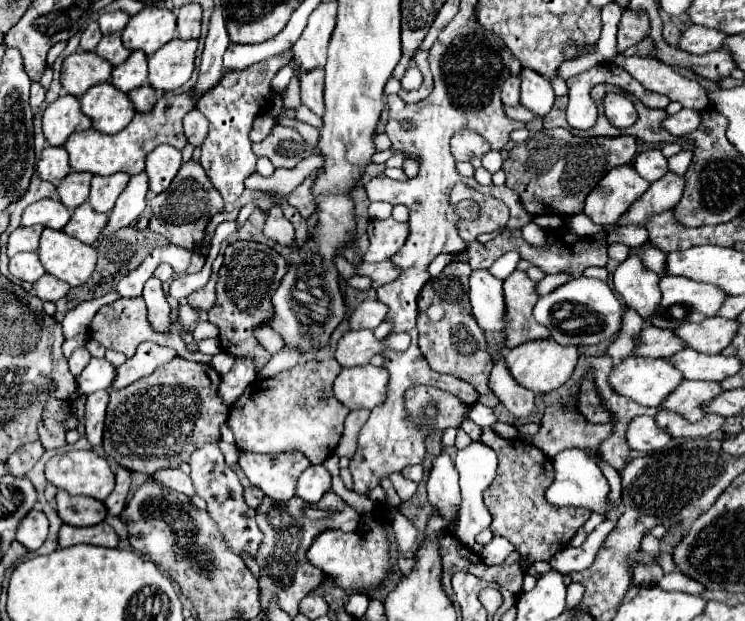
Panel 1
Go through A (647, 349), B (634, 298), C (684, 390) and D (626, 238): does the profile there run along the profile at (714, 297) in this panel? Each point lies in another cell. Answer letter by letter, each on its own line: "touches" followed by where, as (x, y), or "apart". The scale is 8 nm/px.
A: touches (659, 327)
B: touches (659, 298)
C: apart
D: apart

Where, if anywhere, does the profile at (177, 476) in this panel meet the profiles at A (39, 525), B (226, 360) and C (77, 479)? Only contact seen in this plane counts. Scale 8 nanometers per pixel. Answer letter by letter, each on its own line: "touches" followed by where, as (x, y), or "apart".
A: apart
B: apart
C: apart

